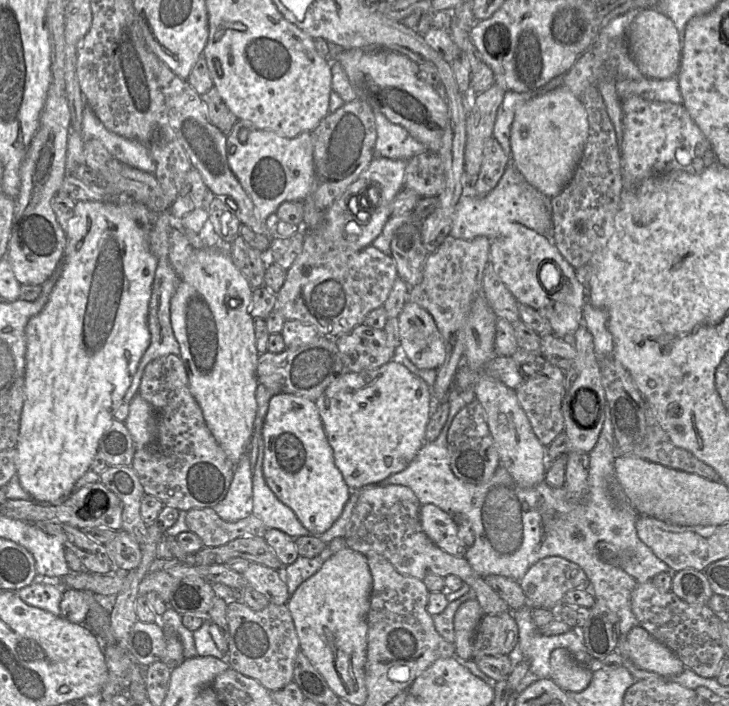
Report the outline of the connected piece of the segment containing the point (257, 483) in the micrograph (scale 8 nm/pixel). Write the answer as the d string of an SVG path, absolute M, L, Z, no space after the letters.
M259 438L258 453L253 466L252 515L260 518L268 528L281 530L293 537L312 535L288 506L283 504L268 487L263 475L264 440Z

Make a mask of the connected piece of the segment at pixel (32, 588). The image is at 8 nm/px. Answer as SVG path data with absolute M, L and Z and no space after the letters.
M36 580L29 586L16 591L16 594L28 605L59 616L61 615L60 602L65 589L59 581Z

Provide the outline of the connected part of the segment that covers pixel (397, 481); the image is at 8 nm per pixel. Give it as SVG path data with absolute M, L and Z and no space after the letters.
M474 386L467 389L452 387L445 399L449 402L450 410L440 435L436 440L426 442L406 469L389 476L378 485L407 486L414 492L421 505L434 504L453 517L465 518L474 533L475 541L472 546L467 548L464 558L479 576L484 578L494 574L520 581L529 568L538 561L551 556L559 556L583 569L590 581L590 591L594 594L597 593L599 585L599 572L604 568L604 564L600 564L599 568L596 568L597 557L600 557L600 551L604 550L612 552L617 558L618 567L632 576L637 583L652 581L655 576L663 572L672 572L671 568L639 538L636 530L636 520L639 514L631 506L620 484L617 487L613 484L614 465L619 454L615 446L611 413L607 404L605 405L603 428L595 447L589 453L588 492L582 501L568 502L563 487L550 487L544 480L534 487L522 488L515 483L509 472L501 465L489 481L480 485L463 482L454 475L450 467L447 449L448 432L455 416L475 399Z

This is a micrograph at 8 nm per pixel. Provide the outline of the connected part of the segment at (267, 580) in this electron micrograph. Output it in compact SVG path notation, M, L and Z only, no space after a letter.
M250 562L242 575L247 583L263 594L270 603L283 605L289 601L287 584L281 579L277 570L256 562Z

